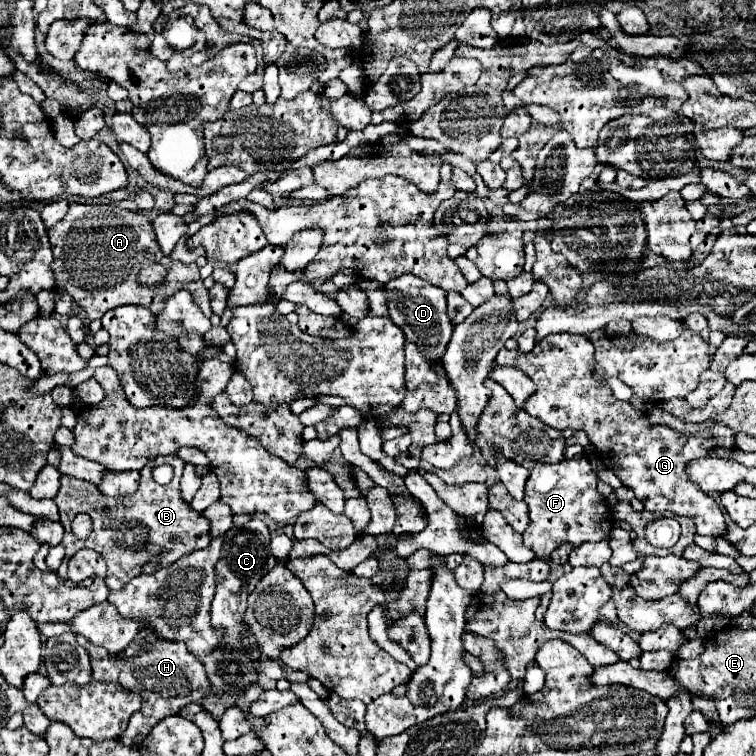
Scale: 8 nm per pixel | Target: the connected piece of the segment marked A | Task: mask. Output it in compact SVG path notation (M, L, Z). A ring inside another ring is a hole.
M70 204L66 218L58 222L54 230L48 230L48 236L54 252L52 270L56 288L66 288L66 292L82 306L82 310L92 320L102 318L108 310L126 304L138 304L152 310L152 314L162 314L166 298L170 298L178 290L188 290L204 316L212 316L208 290L202 284L198 266L174 266L180 262L174 262L170 256L162 254L152 222L144 214L120 210L112 204ZM146 258L154 258L170 268L166 286L158 286L158 290L146 290L138 286L138 266Z

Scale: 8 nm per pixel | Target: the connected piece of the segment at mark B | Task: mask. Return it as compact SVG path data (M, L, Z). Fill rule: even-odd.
M160 456L154 458L154 462L172 464L174 468L174 480L166 486L160 486L152 480L152 476L146 476L146 470L140 470L140 486L134 494L124 498L106 498L96 484L86 480L76 480L70 476L62 476L58 496L54 498L60 510L62 526L66 530L62 546L66 548L66 560L78 552L80 548L90 548L102 554L108 574L106 574L106 586L110 590L120 590L126 582L130 582L134 576L142 572L142 566L150 562L156 554L160 554L160 566L168 568L178 558L188 556L196 550L202 550L210 544L210 522L204 518L204 514L196 512L182 500L180 494L180 476L182 476L182 464L176 462L172 456ZM76 514L90 514L92 518L92 534L86 540L78 540L70 524Z

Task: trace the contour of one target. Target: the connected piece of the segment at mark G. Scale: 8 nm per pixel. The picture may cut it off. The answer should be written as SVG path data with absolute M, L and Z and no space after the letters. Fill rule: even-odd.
M550 334L550 338L538 342L528 354L502 348L494 364L516 366L530 376L537 389L526 400L524 410L548 426L556 426L556 430L584 430L592 446L602 452L600 458L608 462L613 460L614 466L622 466L615 473L623 485L633 489L635 497L644 502L648 512L668 510L678 516L688 516L696 524L696 534L718 536L726 528L724 514L712 496L704 494L700 486L694 486L686 474L686 466L696 458L712 454L716 448L734 450L736 432L728 426L712 424L706 434L680 434L664 424L650 424L644 412L636 410L630 402L616 400L606 382L592 378L592 362L594 346L590 346L586 336Z

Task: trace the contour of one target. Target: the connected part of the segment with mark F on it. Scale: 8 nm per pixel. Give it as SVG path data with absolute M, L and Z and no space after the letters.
M582 454L572 460L562 460L558 464L538 462L526 482L524 502L530 510L530 526L522 534L524 544L540 558L548 558L550 552L564 542L580 546L584 542L598 542L608 538L614 528L612 512L604 496L598 494L596 484L598 478L590 462Z

